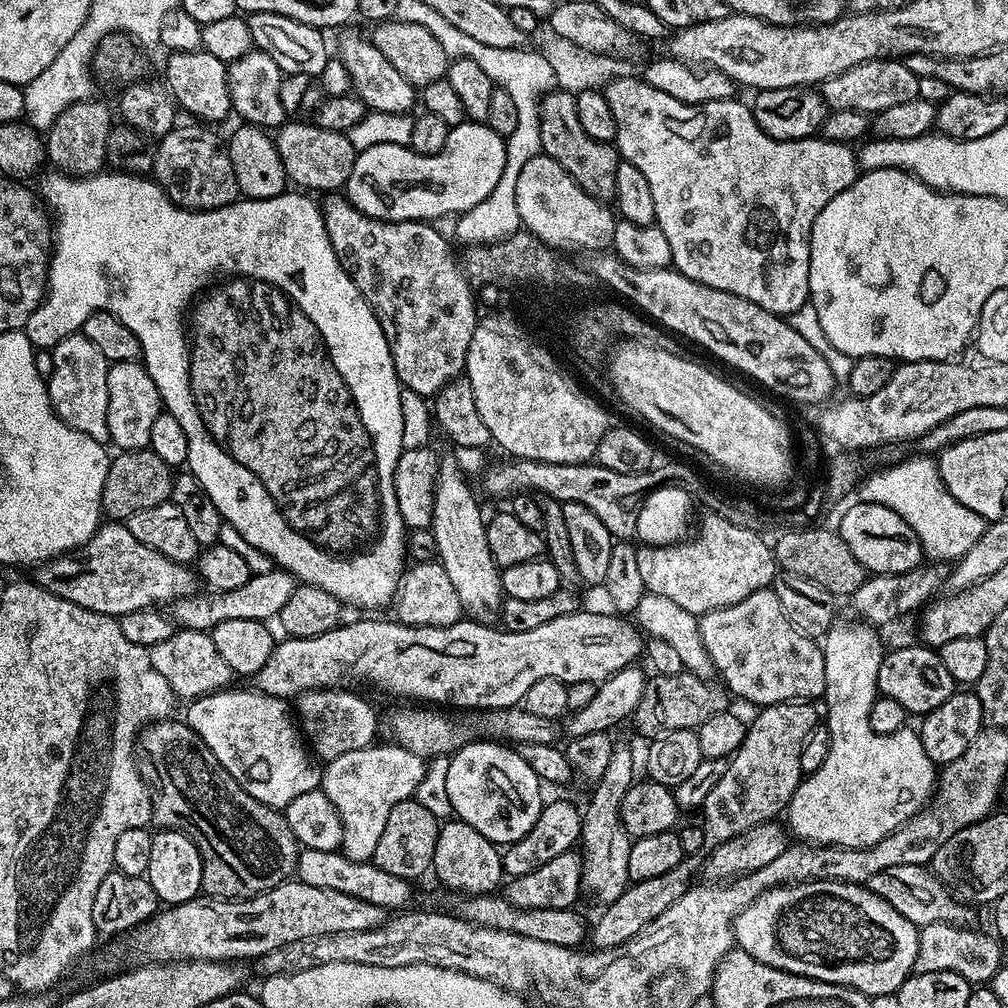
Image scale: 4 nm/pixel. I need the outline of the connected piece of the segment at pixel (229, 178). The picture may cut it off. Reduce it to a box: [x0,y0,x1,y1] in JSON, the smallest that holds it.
[153,125,241,211]

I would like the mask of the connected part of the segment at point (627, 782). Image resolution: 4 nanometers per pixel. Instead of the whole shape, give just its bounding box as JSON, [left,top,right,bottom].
[579,742,636,906]

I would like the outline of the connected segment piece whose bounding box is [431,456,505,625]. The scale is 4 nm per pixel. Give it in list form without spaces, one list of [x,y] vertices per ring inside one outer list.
[[[454,457],[439,461],[436,469],[436,493],[432,507],[431,532],[436,543],[438,563],[444,567],[464,607],[463,615],[479,624],[491,625],[499,617],[504,601],[504,587],[500,581],[502,569],[490,554],[486,542],[486,516],[480,513],[480,504]]]

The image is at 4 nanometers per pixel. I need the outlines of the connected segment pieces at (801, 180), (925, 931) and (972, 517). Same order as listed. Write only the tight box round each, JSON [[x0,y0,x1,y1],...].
[[602,75,858,317],[912,922,1002,986],[858,455,986,562]]

